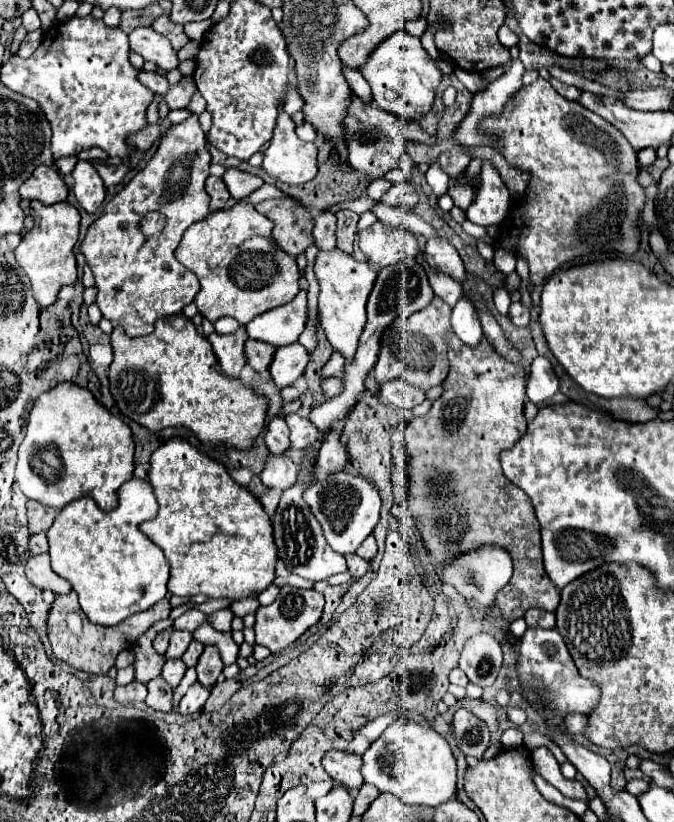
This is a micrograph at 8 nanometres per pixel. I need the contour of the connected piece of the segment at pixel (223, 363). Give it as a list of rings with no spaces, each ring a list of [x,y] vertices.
[[[239,328],[233,334],[209,334],[207,340],[213,346],[213,352],[217,356],[219,362],[219,370],[221,374],[225,374],[227,378],[237,380],[241,374],[241,368],[245,366],[245,352],[243,352],[243,344],[247,340],[247,332],[245,328]]]

